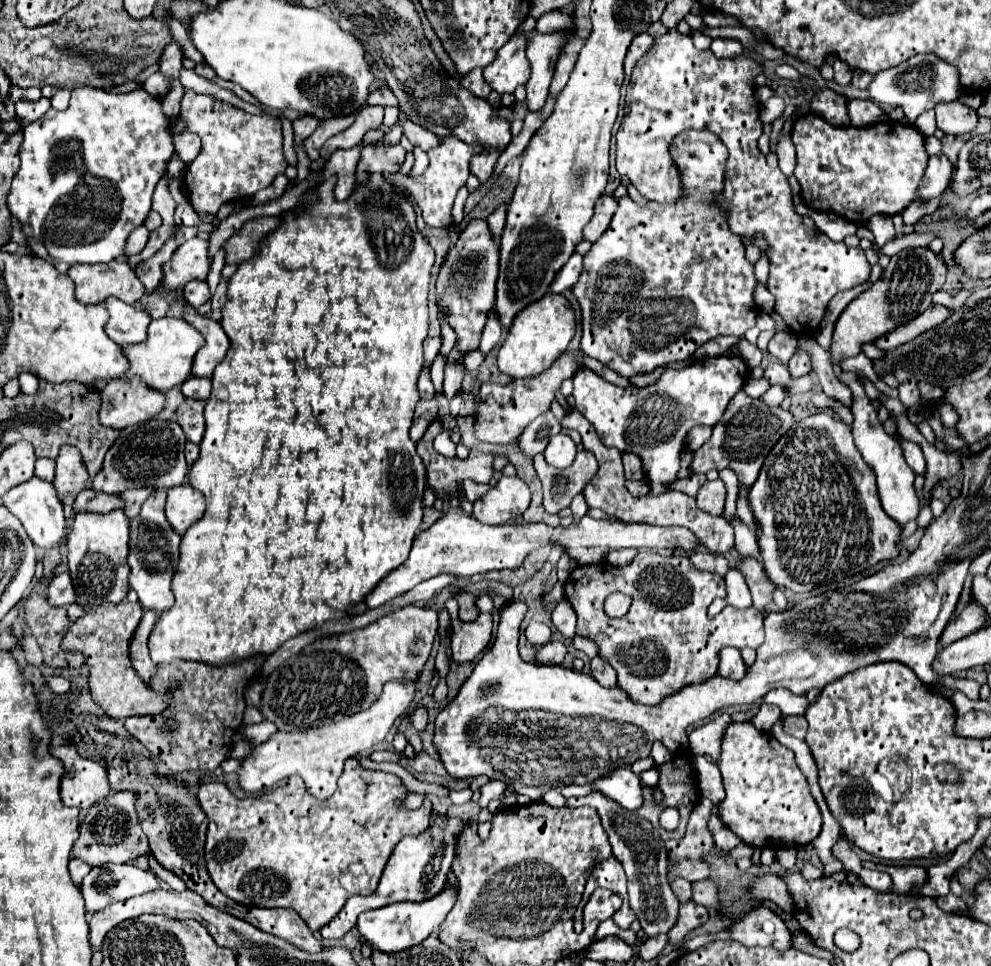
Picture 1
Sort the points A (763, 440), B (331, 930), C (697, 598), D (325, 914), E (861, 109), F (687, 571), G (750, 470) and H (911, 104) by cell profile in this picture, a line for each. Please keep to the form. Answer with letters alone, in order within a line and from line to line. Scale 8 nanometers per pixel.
A G
B
C F
D
E
H

